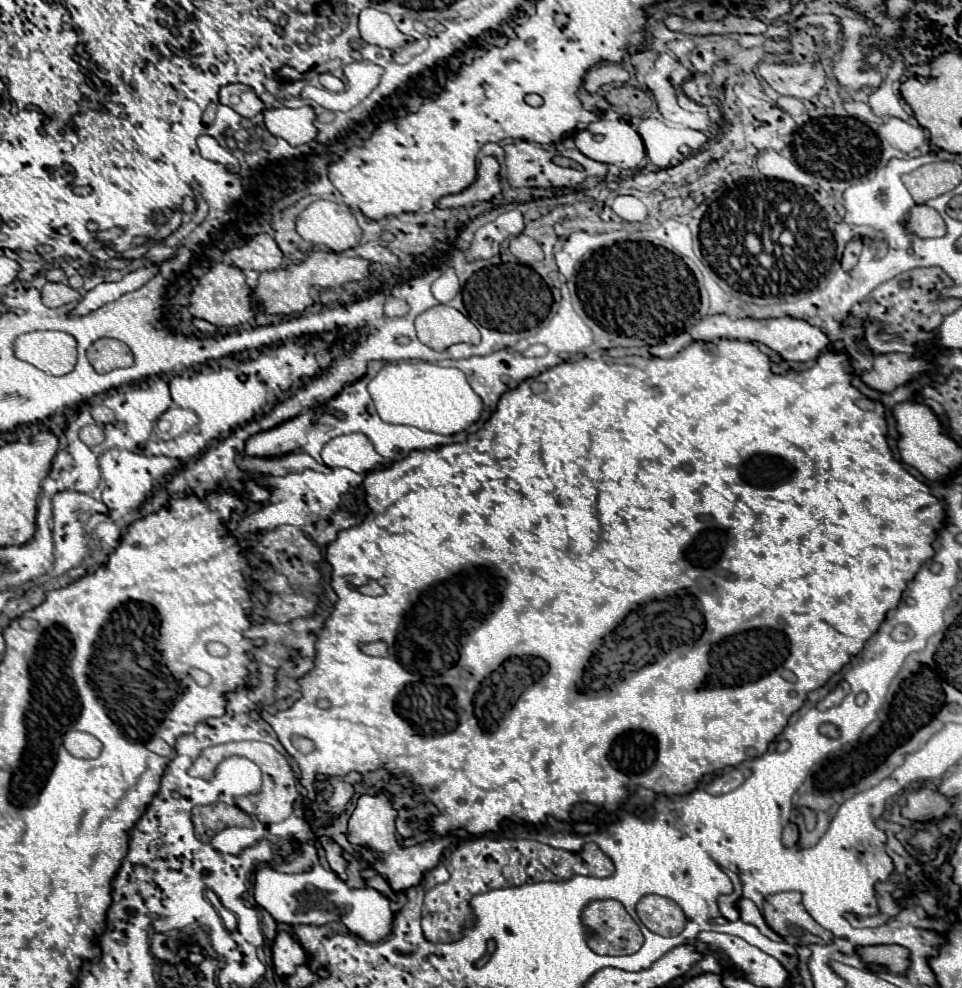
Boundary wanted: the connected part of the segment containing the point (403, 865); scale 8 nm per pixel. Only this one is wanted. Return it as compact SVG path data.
M362 796L358 798L358 804L356 804L356 810L352 812L350 816L350 822L348 822L348 840L352 844L358 844L358 846L368 846L368 848L374 848L376 850L376 858L380 862L374 864L374 868L386 876L386 880L390 882L390 886L398 892L398 890L406 890L406 888L412 888L416 884L420 884L424 872L432 870L434 866L438 866L440 858L442 858L442 850L454 842L454 838L446 838L446 840L430 840L430 842L424 842L420 846L412 846L412 848L400 848L398 846L398 836L394 834L394 818L396 818L396 812L388 806L388 798L386 796L378 796L378 798L368 798L368 796Z

